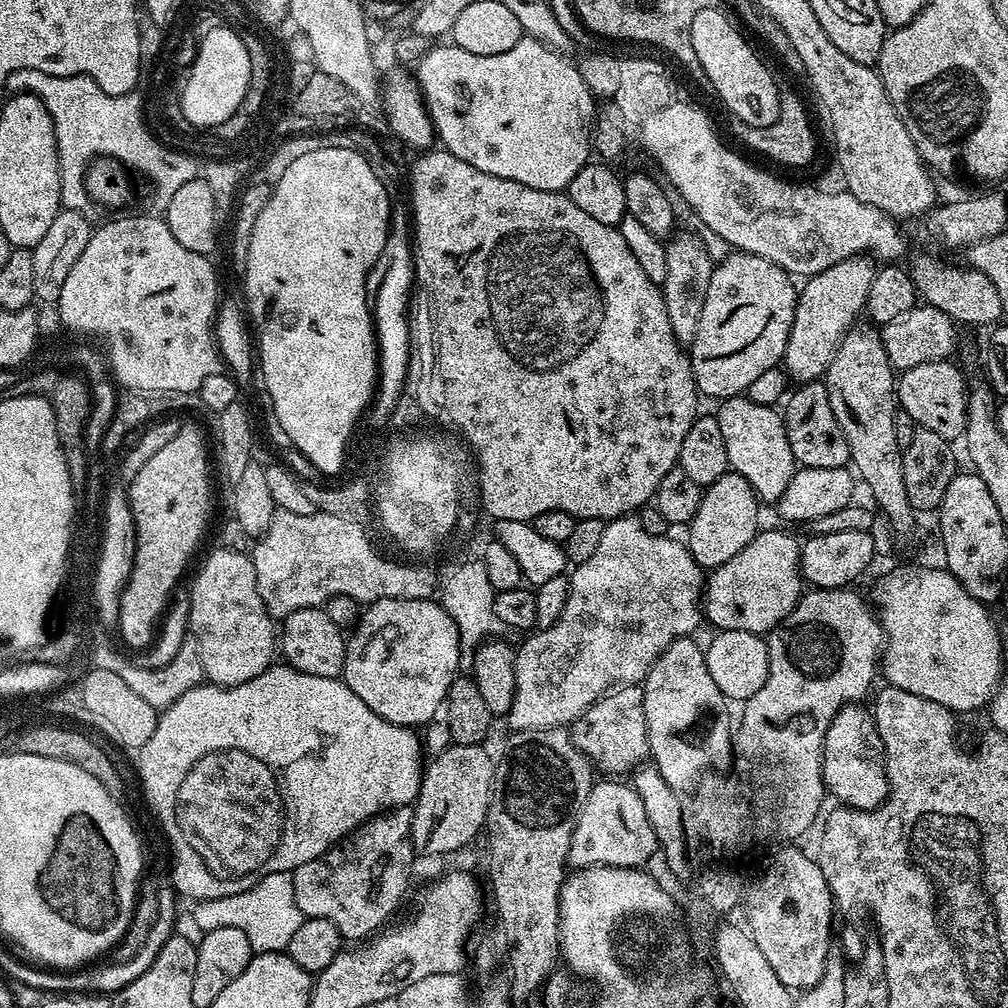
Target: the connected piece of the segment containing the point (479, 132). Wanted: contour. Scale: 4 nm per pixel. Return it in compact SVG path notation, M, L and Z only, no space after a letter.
M531 38L520 39L514 46L510 46L510 50L502 54L470 54L470 50L462 50L451 42L444 43L441 48L429 47L428 51L419 57L420 65L414 68L416 83L419 84L420 92L424 95L424 105L428 107L439 143L444 143L441 144L443 151L454 154L454 158L462 162L470 162L470 166L475 166L478 170L486 170L486 174L494 174L494 178L522 182L522 186L534 186L534 190L564 192L568 183L574 178L574 174L578 174L578 170L582 170L584 165L589 163L594 152L594 121L597 119L598 100L586 86L579 67L575 63L571 64L564 57L563 51L550 48Z

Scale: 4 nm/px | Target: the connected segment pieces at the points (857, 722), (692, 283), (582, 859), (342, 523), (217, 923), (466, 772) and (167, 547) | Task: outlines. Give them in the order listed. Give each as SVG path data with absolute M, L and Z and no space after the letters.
M859 703L848 704L832 720L826 730L822 765L824 787L827 795L849 808L870 810L884 803L888 797L888 775L884 765L882 738L876 729L876 721L867 707Z
M679 232L666 244L666 278L662 291L674 338L681 346L690 346L694 342L694 334L698 334L698 321L702 318L702 305L706 302L706 286L710 284L714 259L698 237L691 236L688 232Z
M616 778L600 779L593 783L590 795L586 798L586 806L582 806L582 814L578 814L568 851L568 864L576 870L594 868L601 864L608 864L612 868L647 865L647 860L657 855L658 845L656 831L646 816L642 798L631 783L619 784Z
M277 511L264 535L250 548L258 594L262 594L262 602L272 617L283 618L294 614L294 610L319 608L327 605L335 596L349 596L357 604L367 606L382 598L430 600L437 595L438 576L436 580L435 574L420 564L399 564L387 555L377 559L372 552L376 546L373 538L368 537L352 520L348 516L320 511L309 516Z
M291 872L266 874L253 888L242 894L201 900L193 908L196 909L192 912L192 920L200 927L201 933L218 930L222 926L234 926L234 930L242 930L242 934L246 934L253 953L285 951L290 937L298 931L298 926L306 918L298 910L298 902L294 902Z
M449 743L445 752L427 761L424 774L420 778L420 793L411 805L412 847L424 856L448 856L459 848L464 848L476 835L483 833L488 818L488 803L492 797L492 779L496 773L494 756L487 752L484 744L466 746Z
M181 423L178 434L174 434L174 438L170 438L170 442L166 442L166 446L162 446L162 450L158 450L142 470L138 470L128 488L128 502L135 524L136 552L132 572L120 596L118 636L130 647L144 650L157 635L158 625L173 595L172 587L179 582L192 551L199 546L204 523L208 520L208 448L204 445L203 434L194 425Z

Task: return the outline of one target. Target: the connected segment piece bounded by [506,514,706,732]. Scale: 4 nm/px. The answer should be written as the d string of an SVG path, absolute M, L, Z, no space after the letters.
M636 514L630 516L619 516L616 520L609 520L607 523L605 523L604 529L602 530L602 538L600 539L599 545L596 547L594 555L591 556L587 562L577 564L571 569L570 594L566 598L566 610L562 610L562 618L558 618L558 622L554 622L554 626L552 628L542 628L533 631L531 635L525 639L529 640L526 641L524 645L519 645L519 647L516 648L516 693L514 694L514 702L510 706L510 710L508 711L508 715L506 717L506 723L509 724L509 729L511 729L512 732L529 732L530 730L563 728L565 726L572 725L572 723L575 722L575 720L577 720L578 717L581 716L589 706L591 706L591 704L601 700L603 696L608 695L608 693L613 691L613 689L615 689L617 686L623 686L625 684L639 685L642 681L644 681L646 674L650 670L650 666L659 658L659 656L663 654L663 652L666 650L666 646L670 646L670 642L674 642L675 640L679 640L681 638L688 638L693 635L692 631L694 631L695 628L699 626L699 624L702 624L702 593L706 583L706 576L700 565L694 562L694 558L691 556L691 554L689 554L687 547L685 547L681 541L679 544L678 541L672 539L673 537L671 535L651 536L650 534L646 534L646 530L642 530L642 522L640 521L639 515Z

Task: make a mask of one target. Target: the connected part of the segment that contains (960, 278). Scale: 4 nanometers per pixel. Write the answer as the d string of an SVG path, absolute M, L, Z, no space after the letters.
M920 256L916 265L910 268L910 275L916 283L919 299L927 307L942 310L942 314L949 316L957 325L969 324L979 330L987 329L1003 317L1000 315L1005 315L1002 298L998 298L998 290L994 290L994 282L990 282L986 274L971 266L963 267L943 264L936 256Z

